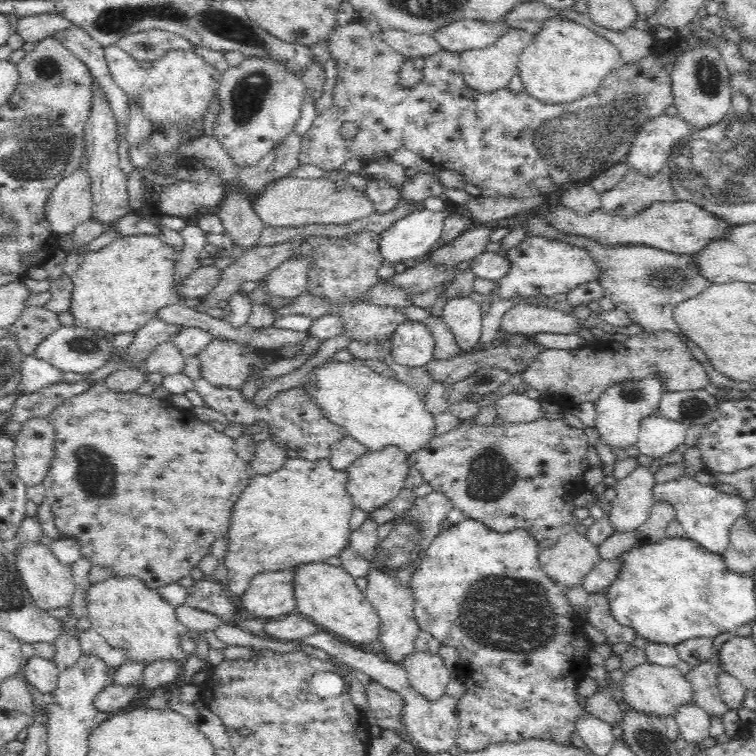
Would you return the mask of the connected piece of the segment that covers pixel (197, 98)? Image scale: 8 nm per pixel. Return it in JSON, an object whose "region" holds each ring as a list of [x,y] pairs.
{"region":[[[116,44],[104,47],[104,52],[114,82],[126,93],[129,104],[132,104],[132,98],[138,97],[142,114],[150,120],[153,129],[158,126],[187,126],[193,130],[189,132],[191,136],[202,137],[202,131],[192,126],[210,110],[223,71],[217,70],[190,50],[169,50],[162,58],[151,61],[148,68],[140,67],[132,55]]]}

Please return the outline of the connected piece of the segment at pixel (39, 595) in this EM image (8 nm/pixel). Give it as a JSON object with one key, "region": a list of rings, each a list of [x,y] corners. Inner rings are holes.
{"region":[[[34,541],[26,544],[24,548],[18,548],[15,566],[39,609],[42,611],[52,610],[52,608],[67,607],[70,604],[75,592],[72,567],[62,564],[48,545],[42,545],[39,541]]]}

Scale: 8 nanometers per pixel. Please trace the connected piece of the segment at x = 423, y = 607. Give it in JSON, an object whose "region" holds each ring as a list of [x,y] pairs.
{"region":[[[466,519],[443,529],[426,549],[426,554],[418,559],[419,566],[411,574],[409,586],[413,590],[414,614],[420,630],[430,633],[442,645],[453,646],[458,651],[460,660],[454,667],[453,675],[457,675],[466,687],[466,693],[458,700],[460,728],[455,745],[461,753],[479,752],[491,744],[518,743],[529,739],[552,740],[562,746],[572,746],[571,735],[576,732],[576,720],[582,716],[592,716],[578,702],[577,688],[587,674],[587,652],[593,647],[583,632],[583,618],[575,613],[568,601],[566,586],[554,582],[539,563],[541,547],[537,539],[527,530],[514,529],[510,532],[496,532],[478,520]]]}

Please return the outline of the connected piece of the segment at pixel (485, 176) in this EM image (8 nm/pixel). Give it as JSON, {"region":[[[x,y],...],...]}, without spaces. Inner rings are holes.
{"region":[[[352,21],[342,26],[336,25],[328,40],[328,45],[331,58],[335,60],[338,69],[335,87],[333,88],[333,107],[319,112],[308,132],[301,136],[300,156],[298,158],[300,159],[300,164],[313,164],[329,173],[338,172],[344,169],[344,163],[347,160],[357,158],[362,161],[363,156],[366,155],[388,156],[388,154],[392,155],[396,149],[405,146],[408,150],[420,155],[426,162],[430,162],[435,169],[454,170],[454,172],[462,174],[466,183],[474,184],[474,186],[480,188],[481,196],[493,196],[494,198],[498,198],[498,196],[507,196],[510,198],[511,196],[511,198],[515,198],[516,200],[522,200],[522,198],[530,198],[530,196],[536,195],[546,197],[552,194],[552,192],[560,190],[568,182],[578,183],[579,181],[589,181],[593,175],[600,174],[602,171],[618,164],[618,162],[625,162],[628,152],[630,152],[632,140],[636,132],[642,128],[642,124],[646,124],[646,120],[650,120],[654,116],[664,115],[666,108],[673,105],[674,93],[672,93],[672,77],[670,77],[670,74],[672,74],[674,62],[684,54],[684,51],[674,52],[669,43],[662,44],[656,42],[653,52],[648,56],[635,63],[625,63],[620,68],[610,72],[608,76],[605,76],[600,86],[596,89],[596,92],[590,93],[588,96],[583,96],[581,99],[574,100],[574,102],[544,104],[524,90],[521,93],[515,94],[508,88],[500,88],[494,90],[494,92],[478,92],[470,88],[463,79],[463,72],[460,68],[460,53],[443,49],[433,55],[412,57],[414,66],[422,72],[423,78],[419,83],[416,83],[410,88],[402,87],[398,74],[400,74],[400,68],[402,68],[406,56],[394,51],[387,42],[384,42],[381,38],[381,33],[377,34],[368,30],[365,22]],[[344,122],[354,122],[356,124],[358,133],[353,138],[344,138],[340,133],[340,128],[342,128]]]}

